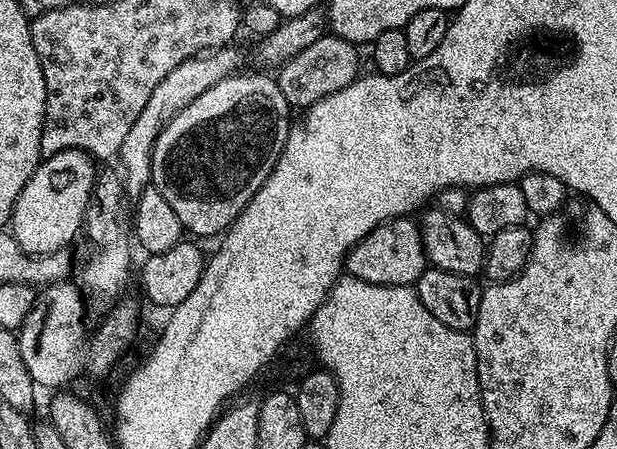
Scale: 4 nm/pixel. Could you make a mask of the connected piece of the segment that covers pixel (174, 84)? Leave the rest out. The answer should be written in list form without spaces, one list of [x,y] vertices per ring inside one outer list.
[[[235,45],[219,47],[215,51],[205,51],[201,55],[195,55],[189,61],[181,61],[181,65],[177,65],[177,69],[167,74],[165,81],[161,81],[161,85],[153,89],[153,94],[150,95],[149,102],[145,104],[145,109],[141,109],[141,114],[137,117],[137,121],[133,121],[133,126],[129,129],[125,141],[121,141],[121,149],[117,156],[117,164],[119,163],[120,167],[118,170],[121,172],[123,189],[128,200],[137,200],[147,187],[152,186],[153,149],[165,125],[173,121],[173,117],[177,117],[177,113],[181,113],[185,105],[201,97],[205,89],[213,89],[217,81],[236,74],[242,68],[239,67],[242,63],[243,55],[235,48]]]

